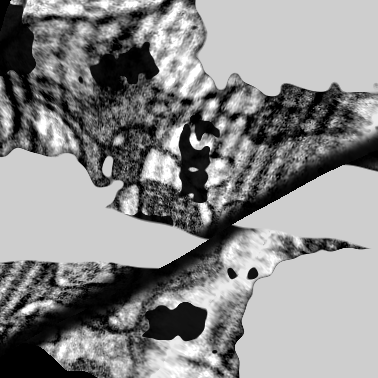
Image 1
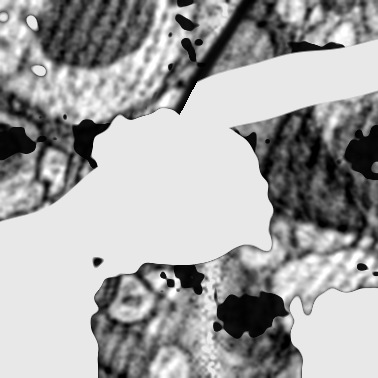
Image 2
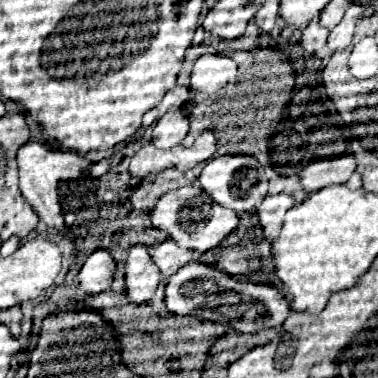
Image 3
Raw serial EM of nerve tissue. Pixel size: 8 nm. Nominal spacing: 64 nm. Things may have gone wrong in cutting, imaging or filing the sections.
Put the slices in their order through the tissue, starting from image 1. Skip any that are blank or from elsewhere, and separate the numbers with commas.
1, 2, 3

